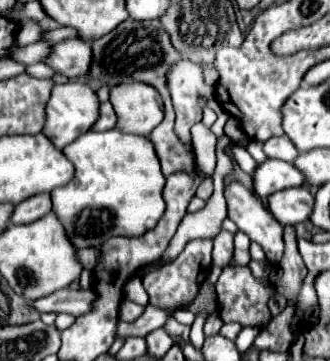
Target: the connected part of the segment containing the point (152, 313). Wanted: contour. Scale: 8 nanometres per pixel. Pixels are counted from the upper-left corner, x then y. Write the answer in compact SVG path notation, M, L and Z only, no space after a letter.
M145 306L145 312L135 320L135 322L123 322L119 320L117 324L117 332L115 336L119 338L129 338L129 336L147 336L151 330L157 330L165 324L165 320L171 316L171 312L165 312L161 308L155 308L155 306Z

